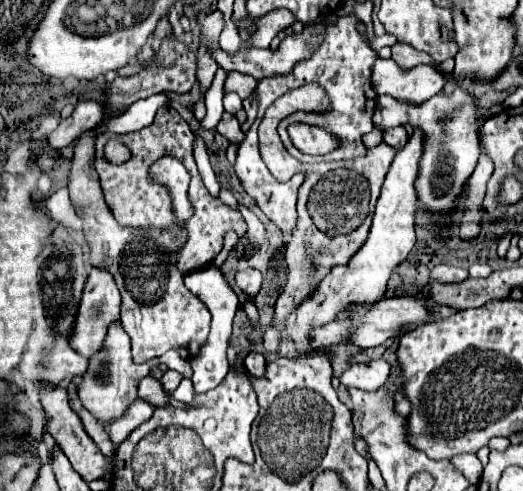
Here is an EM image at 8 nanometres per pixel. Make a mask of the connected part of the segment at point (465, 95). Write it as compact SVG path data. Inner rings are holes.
M456 89L450 95L438 93L432 99L428 99L426 103L422 103L422 107L414 107L412 103L398 103L396 99L390 99L390 97L378 97L376 111L374 111L374 127L376 129L412 125L414 129L418 127L424 135L424 149L422 149L420 169L418 169L414 187L416 187L420 207L426 213L432 213L438 217L430 223L430 225L438 227L438 231L434 233L434 239L438 239L438 241L446 241L452 237L450 229L456 223L452 219L452 213L458 209L456 199L462 195L464 185L470 179L470 175L478 163L478 157L480 157L480 145L478 145L478 135L476 135L478 123L482 117L494 115L500 109L502 109L502 105L492 105L484 113L478 111L478 101L474 99L474 95L470 95L468 91L462 91L462 89Z

